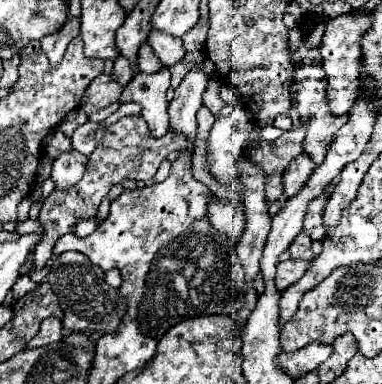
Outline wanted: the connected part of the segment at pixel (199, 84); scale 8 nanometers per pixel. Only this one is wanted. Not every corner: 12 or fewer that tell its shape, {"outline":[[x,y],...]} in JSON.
{"outline":[[191,70],[169,104],[171,132],[197,138],[195,112],[207,86]]}

